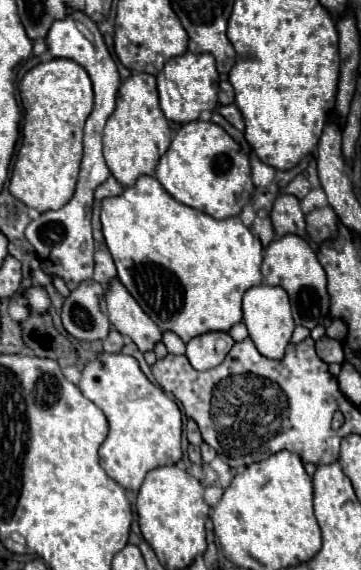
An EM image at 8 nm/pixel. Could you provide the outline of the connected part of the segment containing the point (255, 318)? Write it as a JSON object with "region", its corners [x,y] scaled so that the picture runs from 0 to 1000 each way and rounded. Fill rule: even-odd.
{"region":[[[717,498],[717,502],[690,505],[673,519],[673,565],[690,579],[695,596],[712,607],[712,614],[740,628],[773,632],[773,625],[784,625],[784,618],[806,596],[812,575],[817,575],[795,512],[778,502],[745,502],[745,498]]]}

